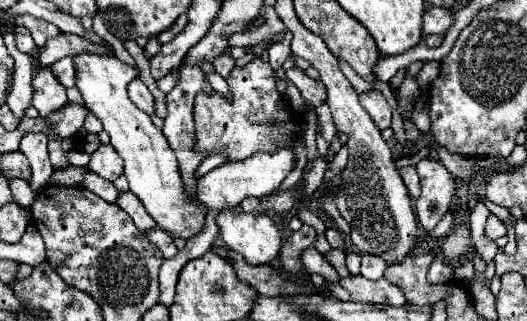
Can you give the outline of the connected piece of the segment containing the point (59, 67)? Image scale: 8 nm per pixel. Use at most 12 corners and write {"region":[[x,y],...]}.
{"region":[[71,56],[51,66],[65,88],[75,86]]}

